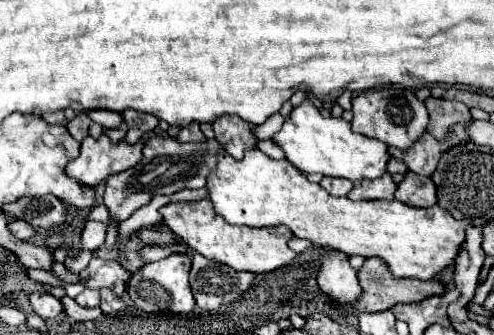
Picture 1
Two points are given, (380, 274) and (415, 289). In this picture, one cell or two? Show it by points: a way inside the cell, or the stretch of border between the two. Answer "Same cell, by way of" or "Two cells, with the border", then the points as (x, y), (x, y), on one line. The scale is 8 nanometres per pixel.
Same cell, by way of (413, 291)

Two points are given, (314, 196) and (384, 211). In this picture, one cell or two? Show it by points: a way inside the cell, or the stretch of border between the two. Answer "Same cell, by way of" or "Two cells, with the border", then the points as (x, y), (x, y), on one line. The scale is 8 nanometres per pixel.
Same cell, by way of (345, 219)

